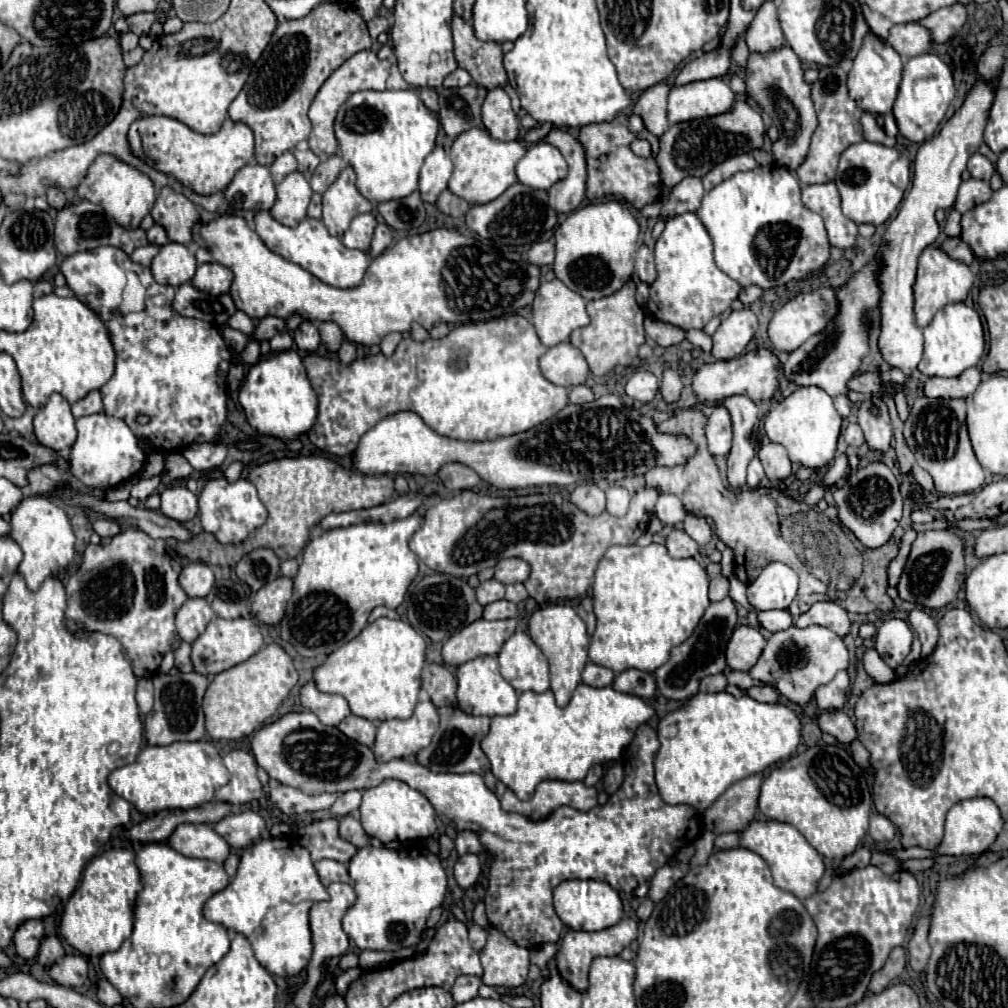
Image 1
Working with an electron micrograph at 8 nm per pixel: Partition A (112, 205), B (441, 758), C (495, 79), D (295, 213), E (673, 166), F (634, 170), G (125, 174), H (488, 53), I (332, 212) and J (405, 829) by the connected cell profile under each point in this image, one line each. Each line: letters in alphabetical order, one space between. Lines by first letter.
A G
B
C H
D
E
F
I
J

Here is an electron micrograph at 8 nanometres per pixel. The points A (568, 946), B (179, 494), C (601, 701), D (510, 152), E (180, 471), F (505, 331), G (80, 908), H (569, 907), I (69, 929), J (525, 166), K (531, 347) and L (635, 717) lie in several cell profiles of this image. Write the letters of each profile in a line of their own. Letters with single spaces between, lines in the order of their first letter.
A
B
C L
D
E
F K
G I
H
J

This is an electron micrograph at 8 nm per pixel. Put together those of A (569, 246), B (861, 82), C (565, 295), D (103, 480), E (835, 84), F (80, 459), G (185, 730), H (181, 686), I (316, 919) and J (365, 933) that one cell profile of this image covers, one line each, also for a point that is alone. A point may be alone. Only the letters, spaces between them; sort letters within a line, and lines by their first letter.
A
B
C
D F
E
G H
I
J

